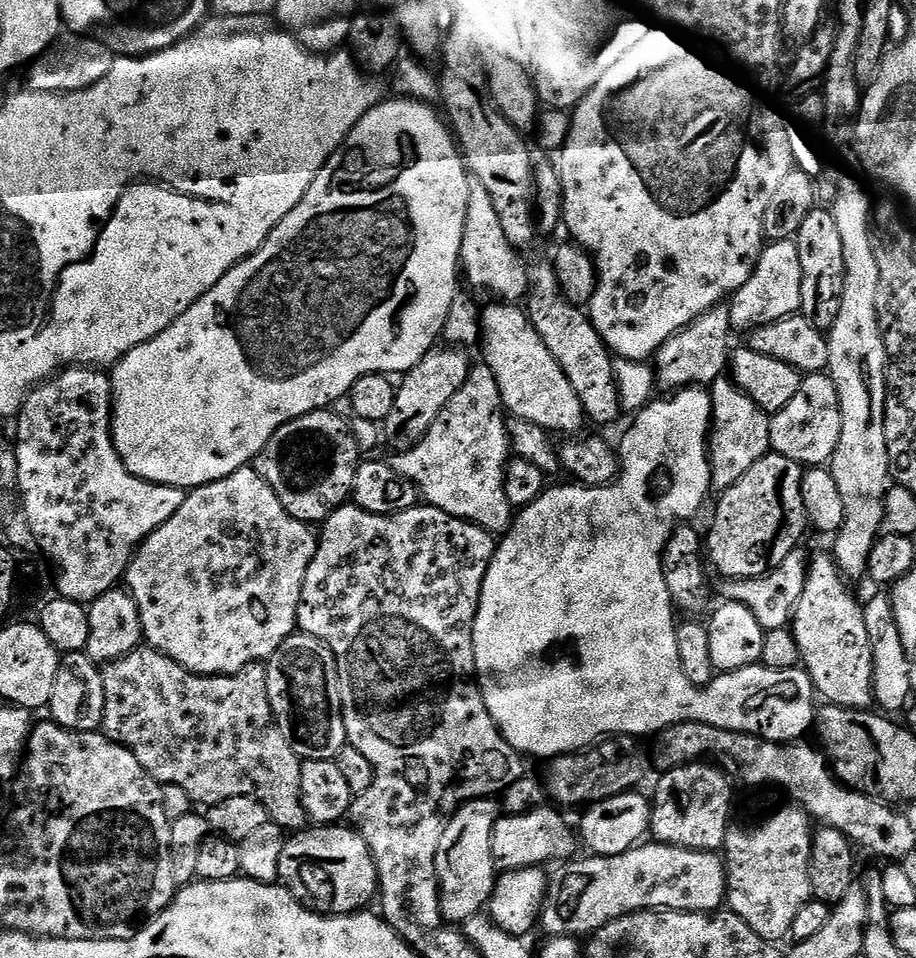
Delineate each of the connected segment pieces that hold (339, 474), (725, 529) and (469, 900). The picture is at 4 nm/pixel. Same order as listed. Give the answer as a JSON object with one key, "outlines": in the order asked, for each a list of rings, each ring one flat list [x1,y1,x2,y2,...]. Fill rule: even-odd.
{"outlines":[[[321,410,286,422,254,461,256,473,270,486,278,502,294,519,303,520,309,526,327,520,335,508,349,503,352,494,358,450,350,443,349,432,347,434,332,414]],[[769,454,769,455,763,456,763,458,761,458,761,460,759,460,758,462,754,462,754,466,750,466,750,470,746,470,746,474,742,474,742,478,738,478,738,482,734,482,734,486,730,486,719,497,720,501,718,501,716,504,716,517,713,518,712,525,710,525,708,528,708,540,707,540,707,536,706,536,706,539,703,541,702,548,703,548,703,551,706,553,706,560,707,560,707,552,708,552,708,560,710,563,712,563,713,570,716,571,718,575,725,576,725,578,726,578,725,581,743,582,745,580,754,580,754,579,757,579,761,576,767,576,768,573,771,572,773,568,776,568,781,562,783,562,783,560,786,559,786,557,788,557,788,555,791,554,791,552,797,551,799,544,796,544,796,543,798,543,799,540,803,538,804,528,807,529,809,527,809,522,808,522,807,516,804,515,803,511,798,510,798,501,800,499,801,479,802,479,801,473,799,471,797,471,797,469,795,467,793,467,793,465,791,463,786,462,784,457,777,456,775,454]],[[495,799,471,800,462,805,450,818,446,830,442,834,442,842,438,842,436,855,436,879,440,893,439,915,445,916,452,926,463,925,471,916,479,916,485,911,486,905,492,899,492,891,498,879,494,860,490,854,490,838,502,809]]]}

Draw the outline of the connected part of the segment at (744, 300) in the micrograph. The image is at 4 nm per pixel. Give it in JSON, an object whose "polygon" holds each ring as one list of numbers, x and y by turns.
{"polygon":[[785,242,765,247,760,253,754,274,737,290,730,304,732,313,731,327,757,330,767,324,775,324,785,315,784,304,799,301,802,274,798,266,795,243]]}

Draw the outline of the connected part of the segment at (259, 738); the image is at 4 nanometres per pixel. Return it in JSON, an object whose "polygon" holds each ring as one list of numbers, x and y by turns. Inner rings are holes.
{"polygon":[[141,646,130,654,118,658,112,664,103,665,102,675,104,677,104,693,106,694,106,706,104,707,104,722,102,731,108,739,115,744,121,744,128,748,138,762,142,762,142,770,150,774,163,786,173,784,182,786,186,794,190,794,193,805,211,806,218,802,226,802,226,798,254,798,268,812,271,823,284,829,285,833,295,834,309,827,308,815,304,813,302,800,300,798,300,766,299,760,290,750,290,746,282,738,282,734,276,728,276,721,272,719,272,707,268,702,268,691,266,690,266,668,263,663,251,664,233,676,198,676,193,672,187,672,184,667,161,654,156,648]]}

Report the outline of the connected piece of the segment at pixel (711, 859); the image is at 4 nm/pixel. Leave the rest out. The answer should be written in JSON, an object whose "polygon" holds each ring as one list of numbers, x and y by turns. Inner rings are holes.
{"polygon":[[644,842,635,848,626,850,617,856,594,856,585,855,585,860,581,858,573,859,571,862,564,862,555,869,553,876,549,875,544,889,544,907,538,921,539,927,544,927,545,937,555,938,558,936,570,936,573,938,588,938,592,933,597,932,602,926,606,926,611,920,617,920,623,916,629,916,632,912,643,912,645,910,663,910,665,912,706,912,713,913,725,903,728,891,728,877,726,875,726,864,717,853,714,852,694,852,685,848,669,848,666,844,655,842]]}

